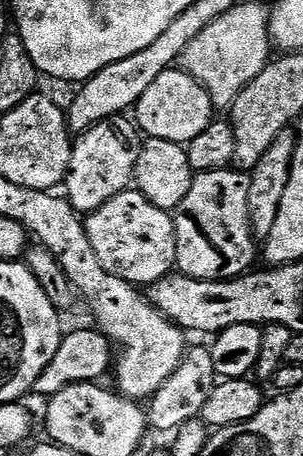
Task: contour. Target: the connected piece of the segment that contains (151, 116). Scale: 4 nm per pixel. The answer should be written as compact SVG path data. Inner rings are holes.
M169 69L142 93L136 102L134 119L139 130L150 139L165 139L186 145L214 122L214 108L208 90L183 69ZM177 70L177 71L176 71ZM136 114L136 115L135 115Z

